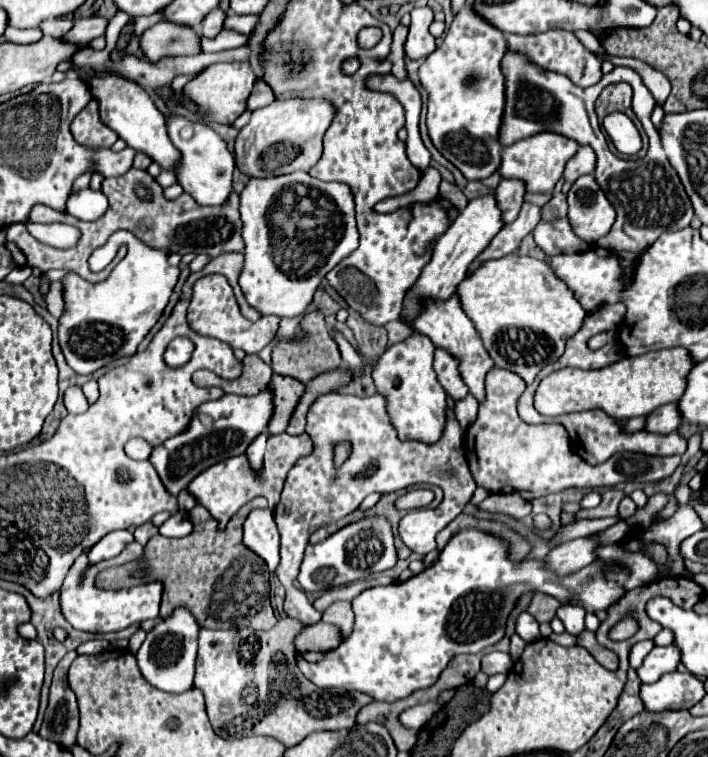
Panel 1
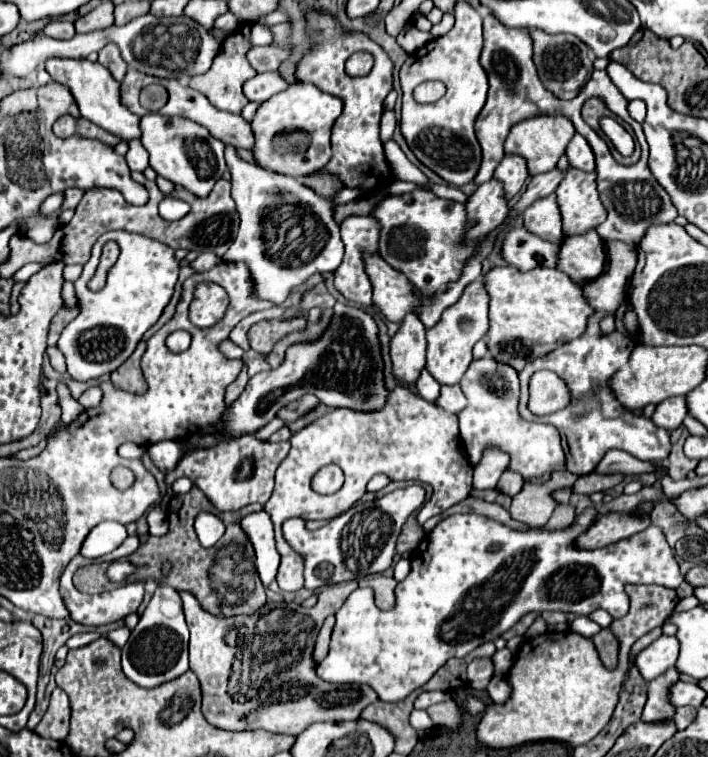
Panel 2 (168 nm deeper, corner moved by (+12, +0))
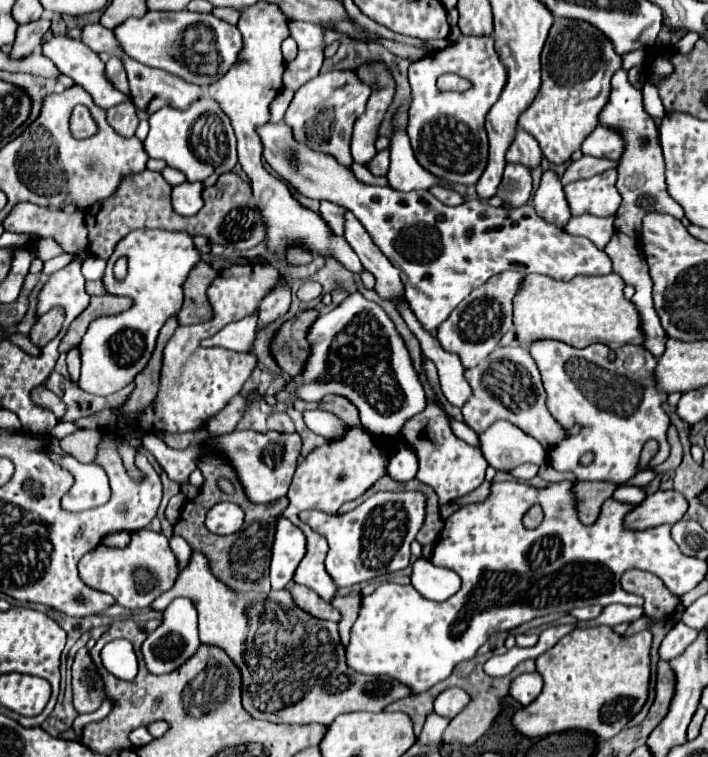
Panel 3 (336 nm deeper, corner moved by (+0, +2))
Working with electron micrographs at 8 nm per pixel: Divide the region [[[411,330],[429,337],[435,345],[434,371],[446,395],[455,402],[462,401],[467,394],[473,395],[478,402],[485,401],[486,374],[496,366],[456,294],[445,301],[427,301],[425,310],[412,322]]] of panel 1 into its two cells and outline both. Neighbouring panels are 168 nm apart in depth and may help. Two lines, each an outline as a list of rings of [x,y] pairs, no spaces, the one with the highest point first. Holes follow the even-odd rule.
[[[456,294],[445,301],[427,301],[425,310],[422,310],[422,313],[418,314],[412,322],[411,330],[429,337],[436,349],[444,350],[452,357],[456,357],[459,374],[468,387],[468,394],[473,395],[478,402],[485,401],[486,374],[496,366],[483,346],[482,339],[471,319],[465,315]]]
[[[436,349],[434,351],[434,371],[441,388],[453,401],[462,401],[462,398],[466,397],[468,387],[461,379],[456,357],[452,357],[444,350]]]

